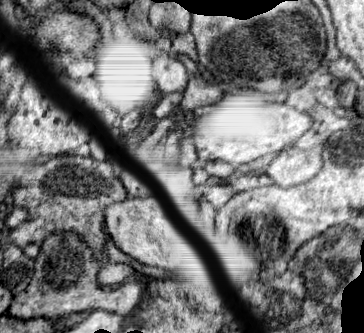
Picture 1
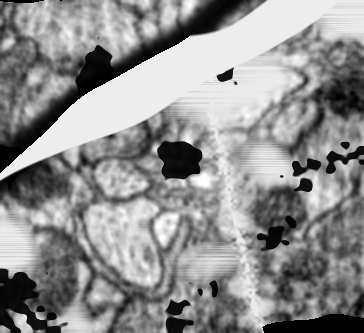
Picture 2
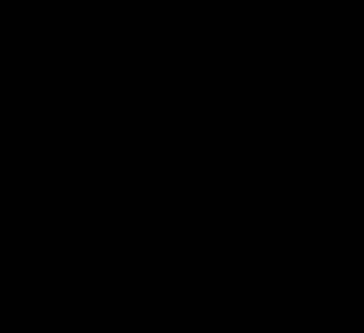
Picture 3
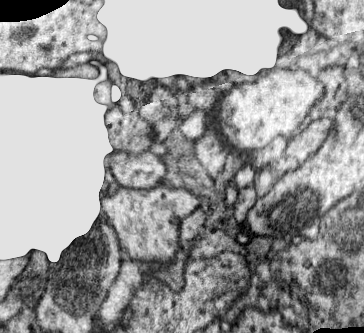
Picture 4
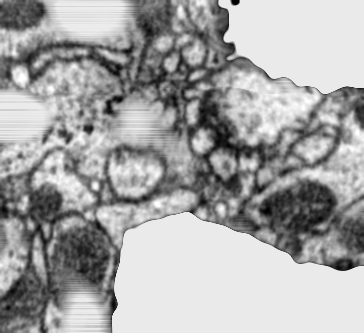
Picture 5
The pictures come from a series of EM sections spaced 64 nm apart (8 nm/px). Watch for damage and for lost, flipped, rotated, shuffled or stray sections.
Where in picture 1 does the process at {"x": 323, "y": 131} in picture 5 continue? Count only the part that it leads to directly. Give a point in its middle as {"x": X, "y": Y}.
{"x": 294, "y": 166}

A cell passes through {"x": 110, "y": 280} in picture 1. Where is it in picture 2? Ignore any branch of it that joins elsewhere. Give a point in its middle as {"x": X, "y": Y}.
{"x": 104, "y": 294}

